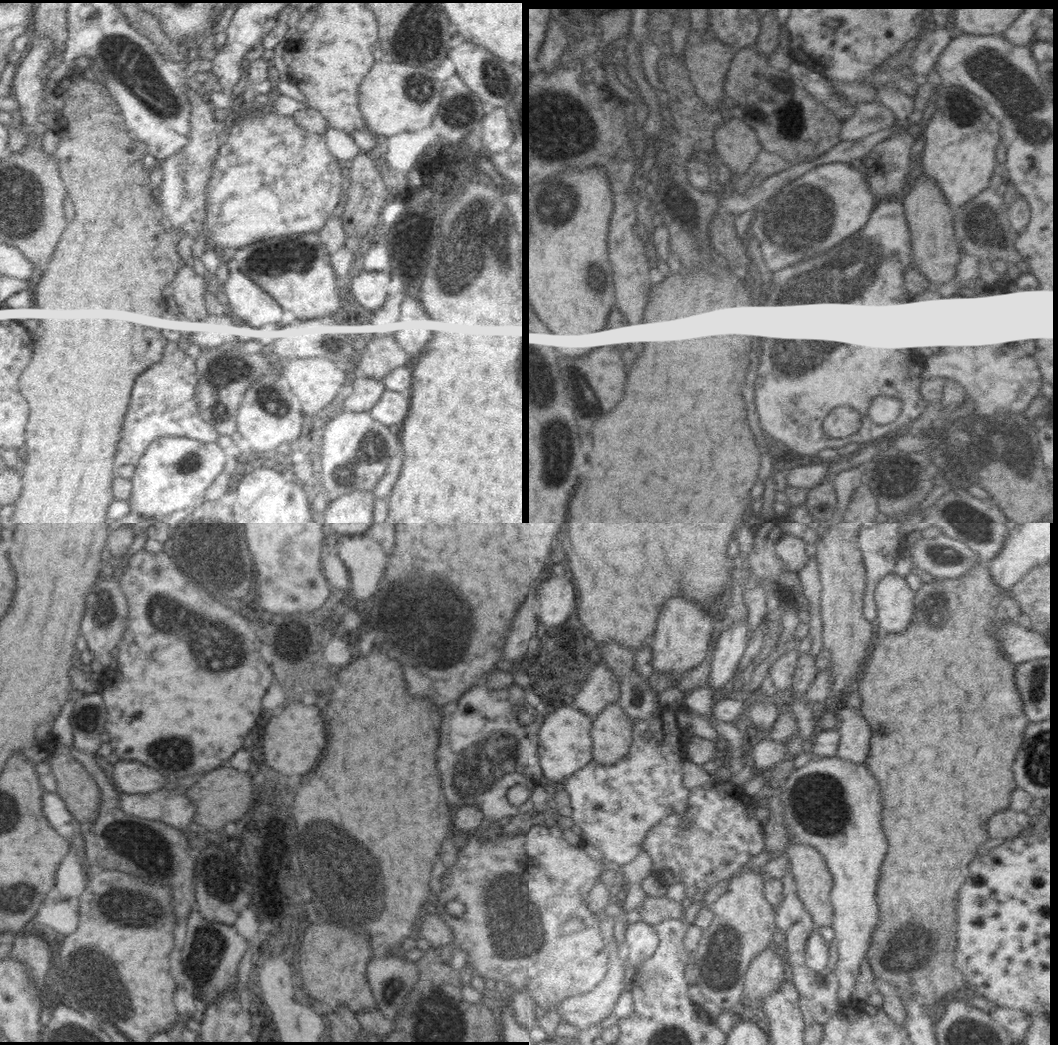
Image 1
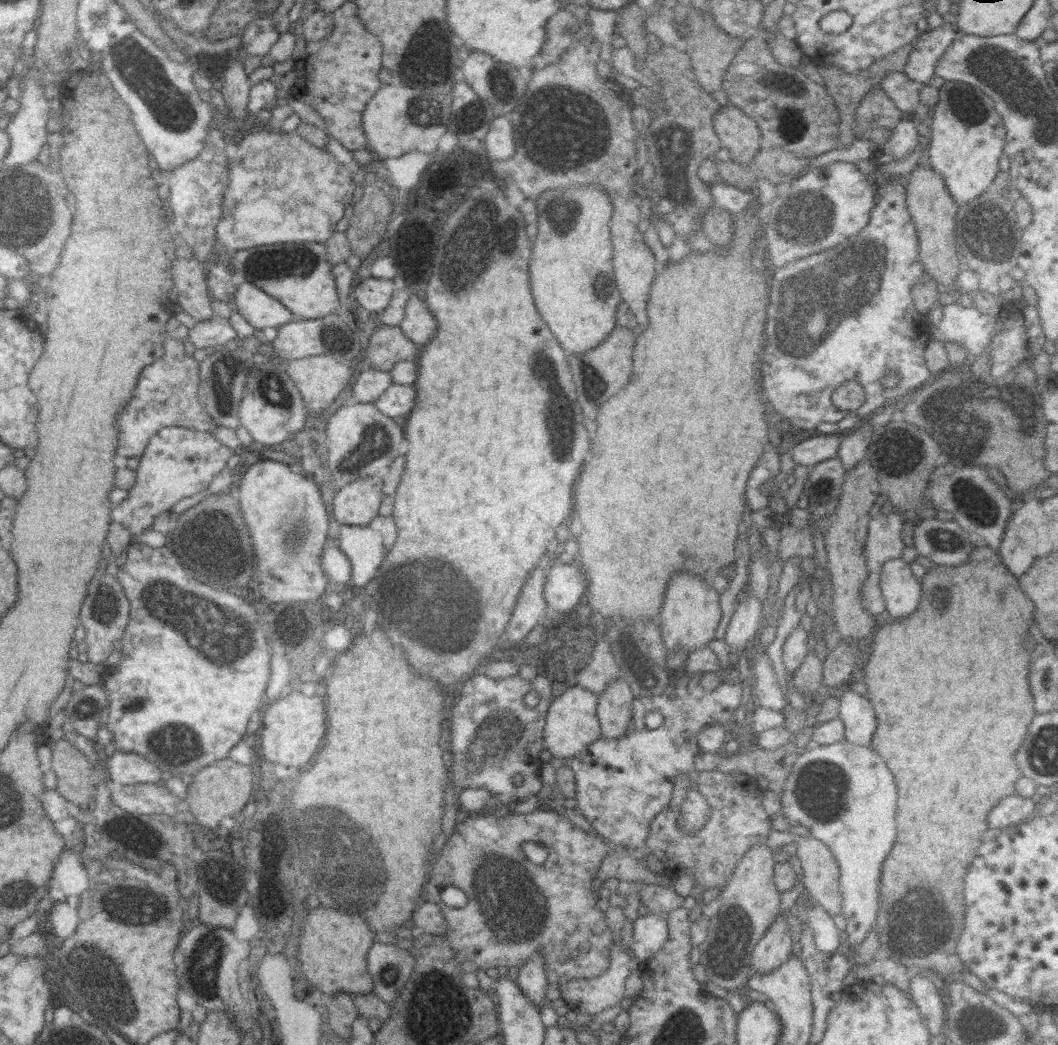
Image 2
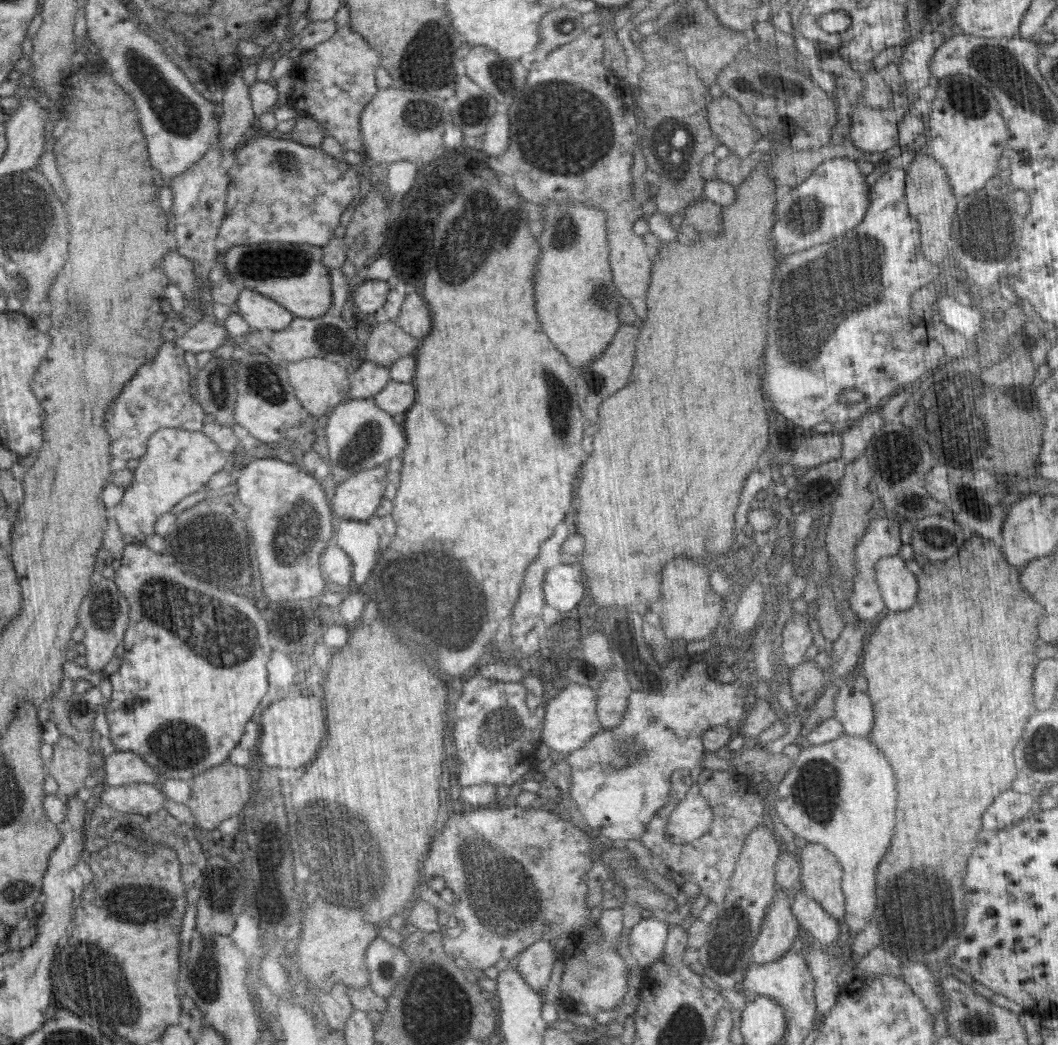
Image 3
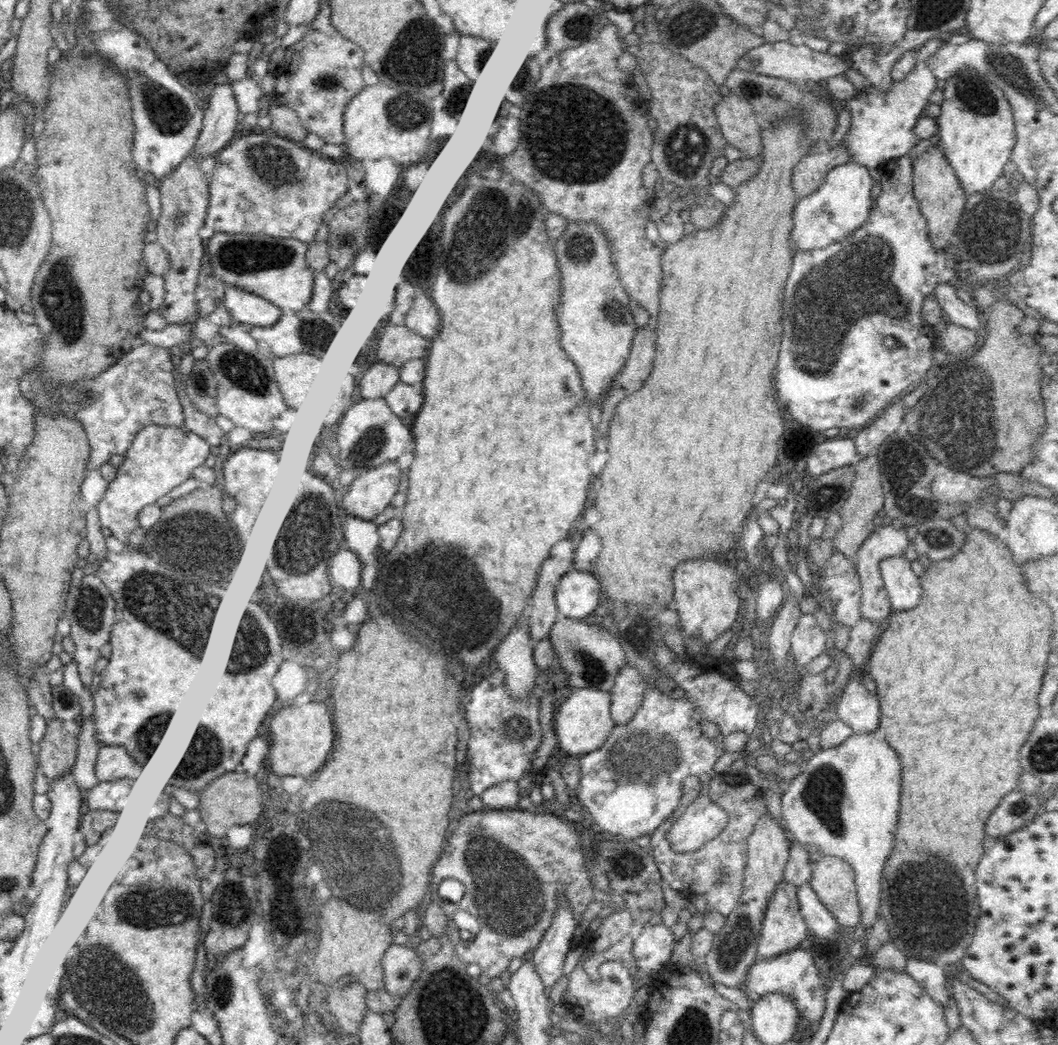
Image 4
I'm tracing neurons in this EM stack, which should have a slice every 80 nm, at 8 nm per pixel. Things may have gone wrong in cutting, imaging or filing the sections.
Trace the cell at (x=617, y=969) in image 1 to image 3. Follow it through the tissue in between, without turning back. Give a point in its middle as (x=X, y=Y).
(x=593, y=981)

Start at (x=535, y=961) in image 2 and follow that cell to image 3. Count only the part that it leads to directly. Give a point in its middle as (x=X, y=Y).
(x=536, y=964)

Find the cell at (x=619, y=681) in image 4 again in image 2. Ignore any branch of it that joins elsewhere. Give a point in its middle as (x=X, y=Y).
(x=615, y=706)

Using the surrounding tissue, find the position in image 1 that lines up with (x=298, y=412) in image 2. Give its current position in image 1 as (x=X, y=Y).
(x=291, y=417)

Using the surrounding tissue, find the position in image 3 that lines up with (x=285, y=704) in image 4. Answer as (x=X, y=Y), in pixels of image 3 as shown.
(x=276, y=699)

